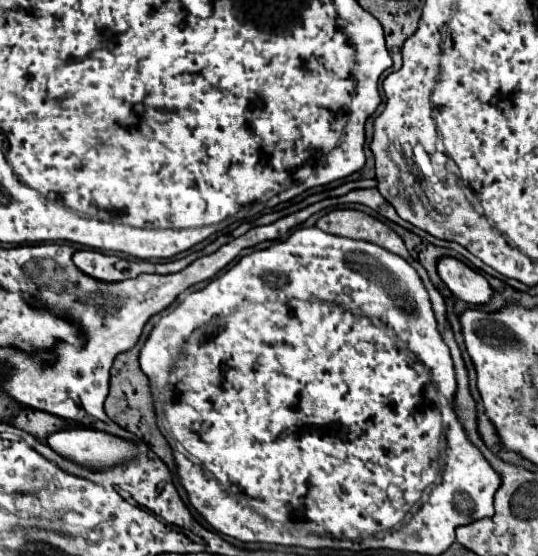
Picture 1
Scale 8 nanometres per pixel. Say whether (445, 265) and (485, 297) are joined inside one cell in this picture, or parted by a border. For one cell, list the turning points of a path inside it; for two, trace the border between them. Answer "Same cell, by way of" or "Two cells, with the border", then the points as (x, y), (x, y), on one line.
Same cell, by way of (447, 278), (468, 291)

